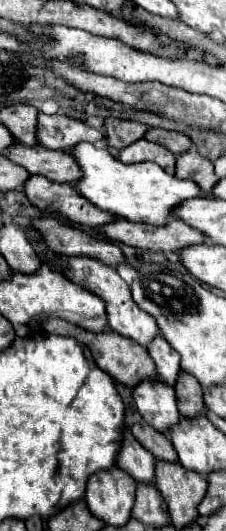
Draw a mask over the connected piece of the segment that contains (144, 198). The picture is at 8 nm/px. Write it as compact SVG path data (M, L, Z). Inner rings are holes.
M89 142L77 144L71 150L71 154L83 168L83 178L79 182L75 182L73 186L101 210L107 210L107 212L127 218L131 222L165 226L169 222L169 218L173 218L173 212L179 204L183 204L189 198L209 196L209 194L203 194L195 182L169 176L155 162L139 162L139 164L127 166L127 164L119 162L117 158L111 158L105 148L97 148L95 144L89 144Z

